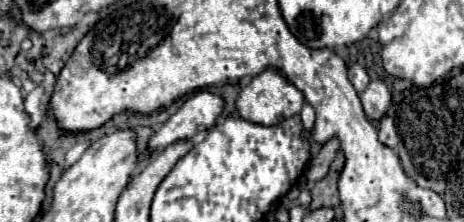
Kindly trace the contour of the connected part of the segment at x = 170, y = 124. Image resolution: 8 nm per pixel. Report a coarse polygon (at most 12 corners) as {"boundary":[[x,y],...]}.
{"boundary":[[194,92],[150,138],[160,152],[216,122],[224,98]]}

